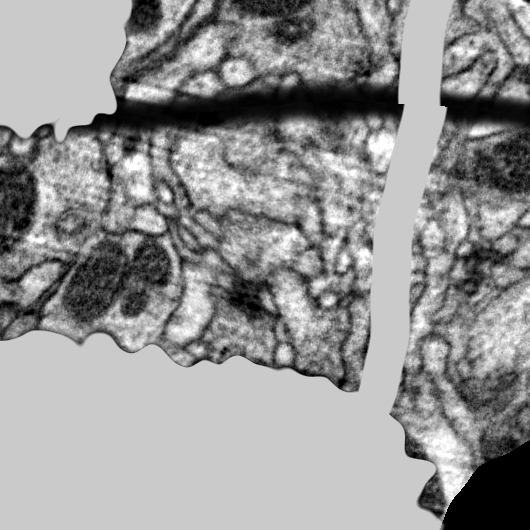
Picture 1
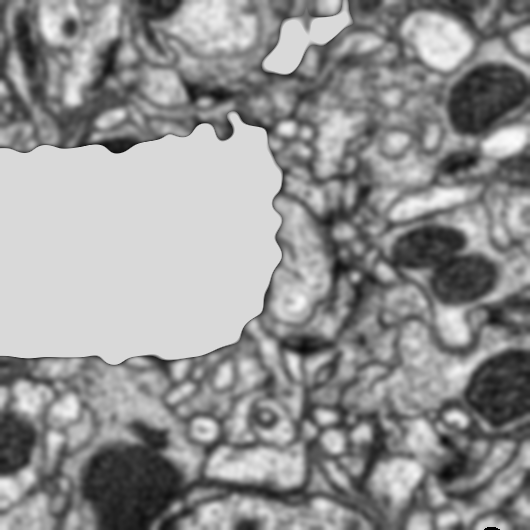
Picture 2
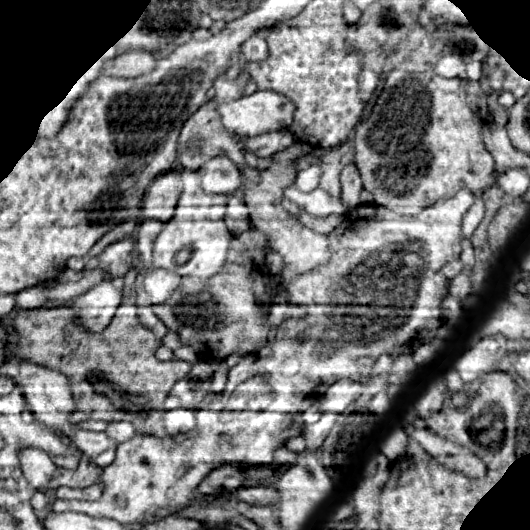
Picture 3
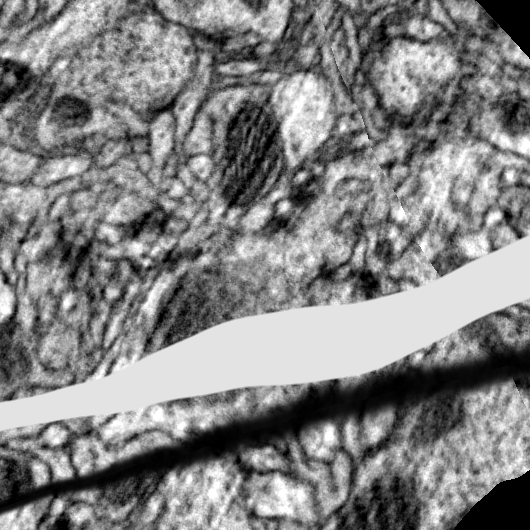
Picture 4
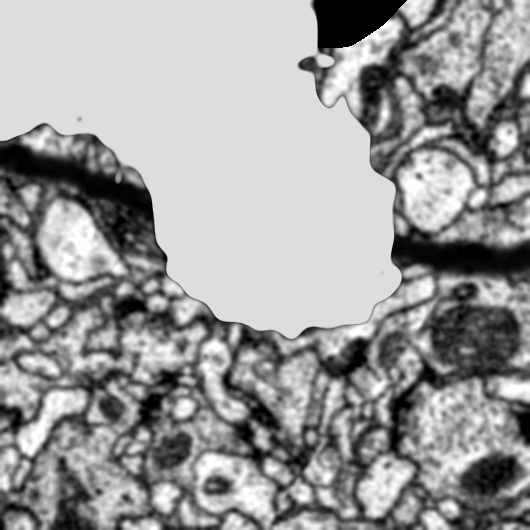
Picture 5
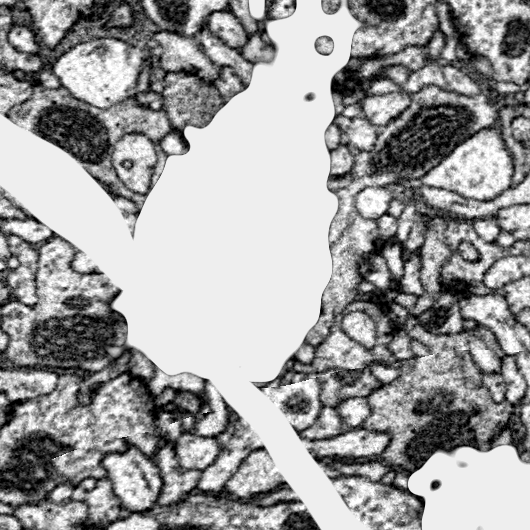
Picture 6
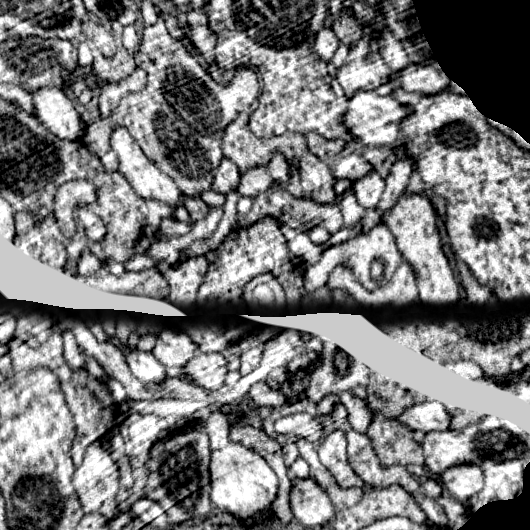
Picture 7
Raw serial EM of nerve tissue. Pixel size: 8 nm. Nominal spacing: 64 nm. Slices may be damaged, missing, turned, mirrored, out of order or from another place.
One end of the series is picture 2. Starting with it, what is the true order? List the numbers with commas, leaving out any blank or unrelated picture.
2, 7, 1, 6, 5, 4, 3

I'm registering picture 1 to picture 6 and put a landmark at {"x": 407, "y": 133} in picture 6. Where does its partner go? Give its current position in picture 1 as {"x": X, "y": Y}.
{"x": 491, "y": 186}

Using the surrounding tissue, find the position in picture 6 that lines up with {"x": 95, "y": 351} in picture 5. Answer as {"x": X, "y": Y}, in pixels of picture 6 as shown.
{"x": 449, "y": 261}

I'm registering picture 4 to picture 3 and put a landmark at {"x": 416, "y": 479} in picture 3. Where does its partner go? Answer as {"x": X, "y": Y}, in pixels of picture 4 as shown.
{"x": 151, "y": 89}

